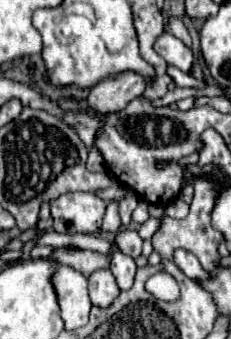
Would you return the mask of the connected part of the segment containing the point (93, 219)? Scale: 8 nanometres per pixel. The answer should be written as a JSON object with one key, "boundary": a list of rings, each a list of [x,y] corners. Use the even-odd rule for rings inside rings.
{"boundary":[[[64,193],[50,203],[54,231],[96,233],[102,225],[106,203],[96,193]]]}

